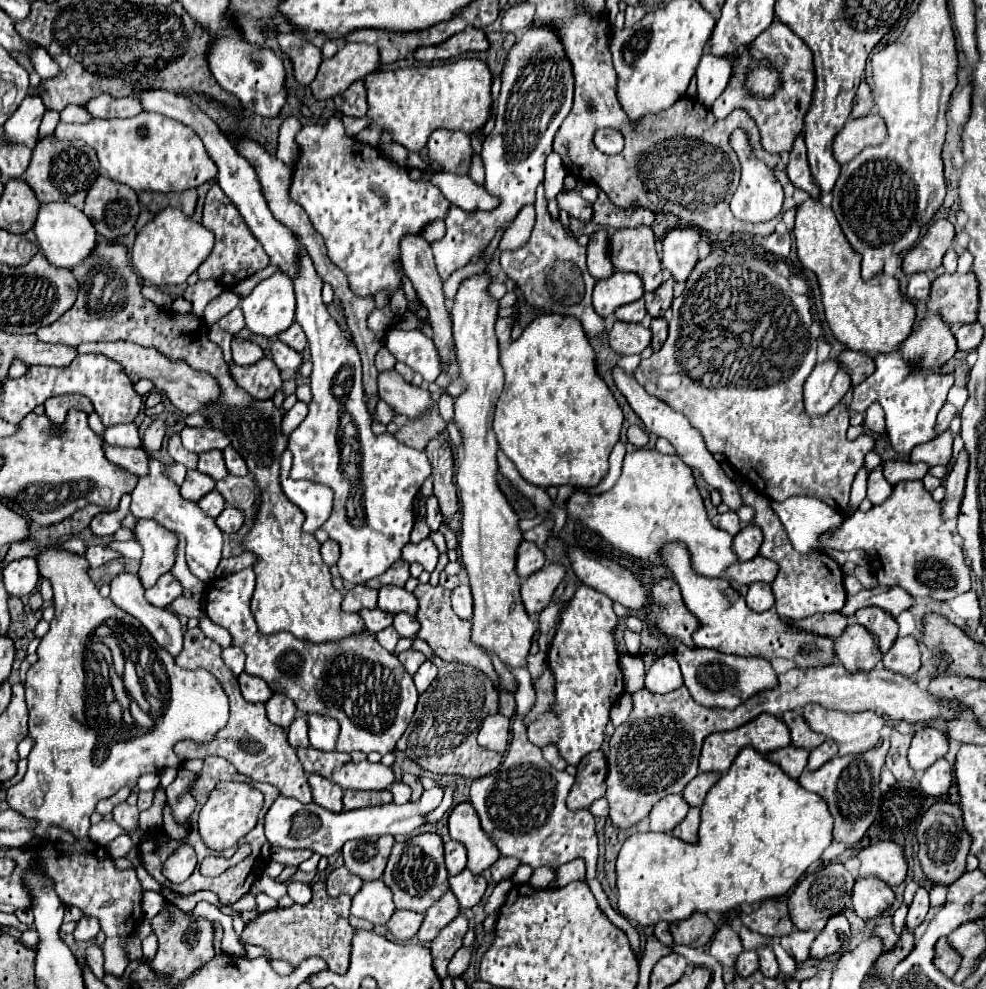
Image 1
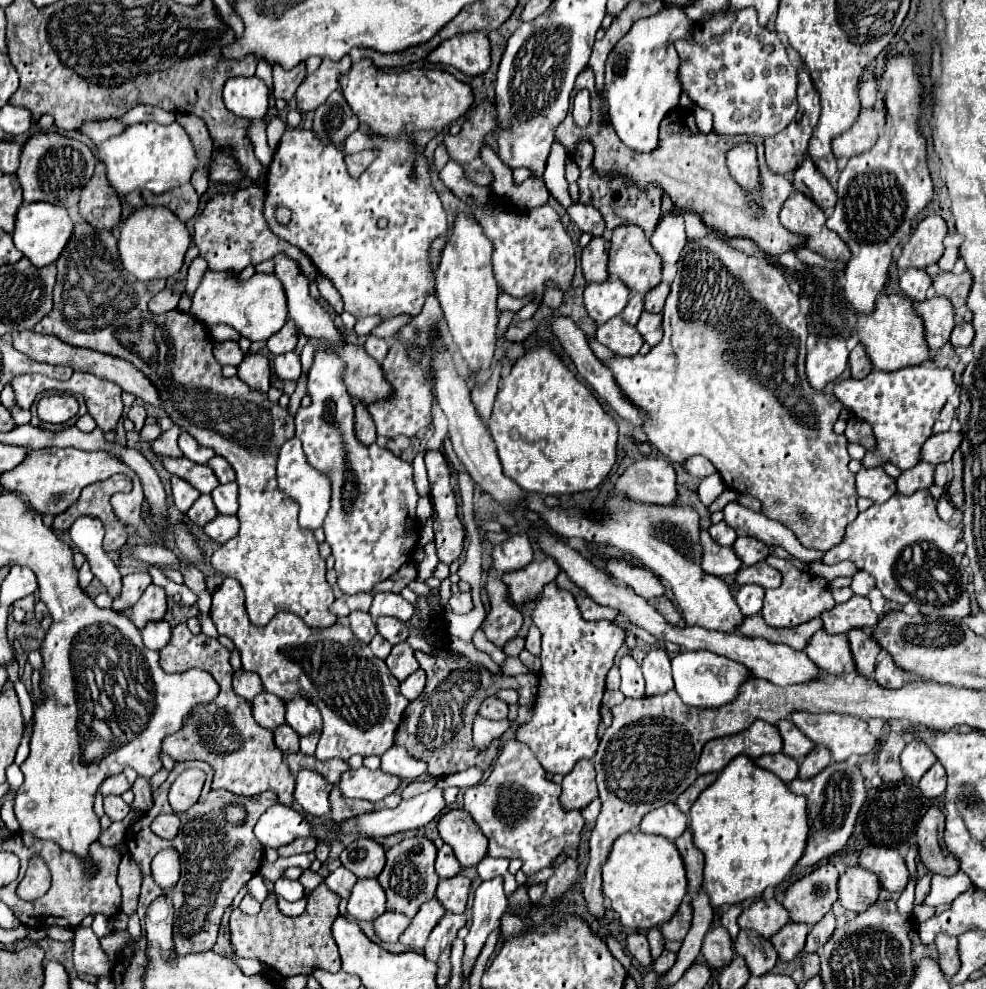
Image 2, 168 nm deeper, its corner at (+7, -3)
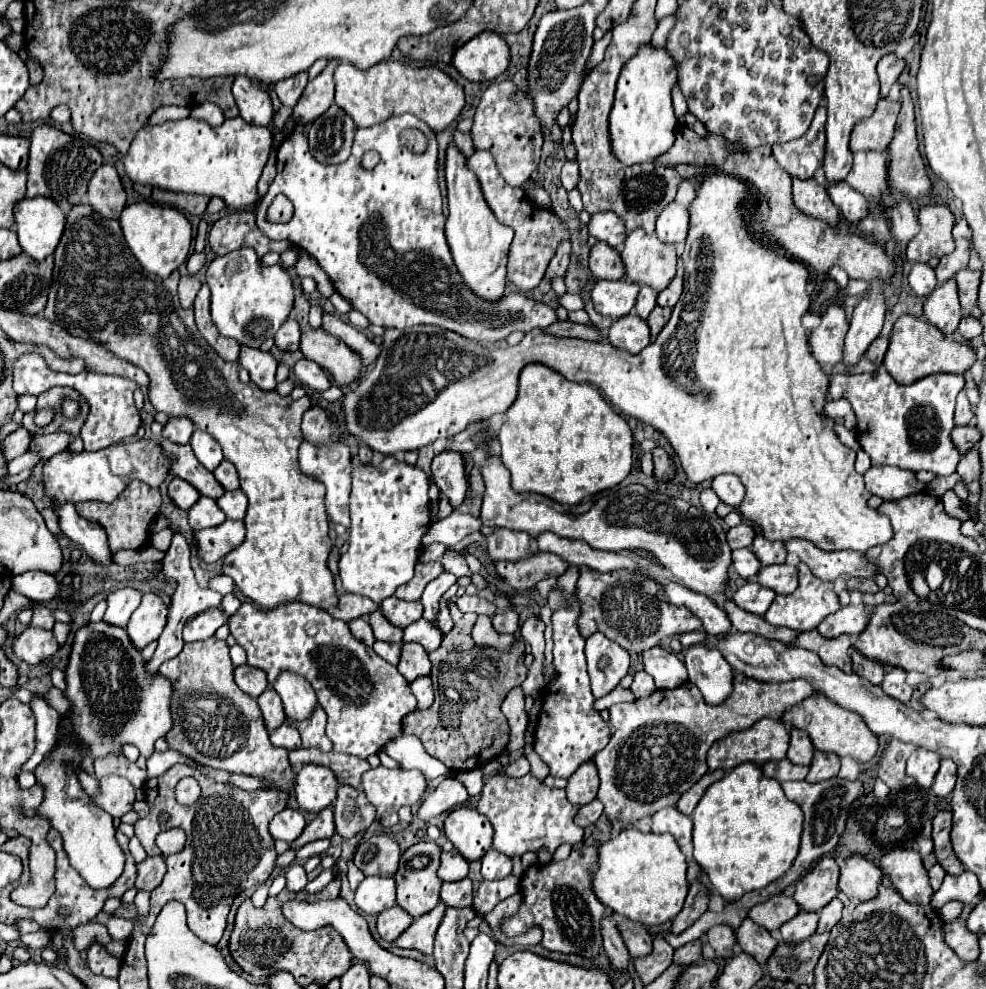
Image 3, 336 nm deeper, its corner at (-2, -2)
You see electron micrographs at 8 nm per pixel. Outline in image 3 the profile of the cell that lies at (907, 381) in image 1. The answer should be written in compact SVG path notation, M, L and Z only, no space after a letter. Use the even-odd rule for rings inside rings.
M879 367L873 373L849 375L849 379L845 379L845 373L833 373L827 389L827 401L841 399L841 391L845 391L845 387L849 387L849 395L845 395L845 399L851 403L857 417L855 433L861 449L871 457L871 465L891 465L915 473L955 473L961 455L951 441L951 431L955 427L955 397L965 387L963 375L937 373L923 377L913 385L897 385L885 367Z

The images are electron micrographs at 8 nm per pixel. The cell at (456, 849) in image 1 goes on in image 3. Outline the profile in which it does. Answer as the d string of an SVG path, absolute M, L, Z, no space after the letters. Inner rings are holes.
M453 849L451 853L441 853L441 867L437 871L441 881L459 881L467 877L467 861Z

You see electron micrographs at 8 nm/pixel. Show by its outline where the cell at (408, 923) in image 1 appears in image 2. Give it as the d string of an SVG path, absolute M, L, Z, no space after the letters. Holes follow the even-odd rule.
M384 912L380 918L374 920L374 930L382 942L398 942L404 930L410 926L410 918L402 914Z

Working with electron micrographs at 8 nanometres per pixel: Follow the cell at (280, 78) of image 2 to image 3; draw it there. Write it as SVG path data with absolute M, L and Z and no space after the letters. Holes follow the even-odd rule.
M307 73L293 75L293 79L285 79L285 83L277 83L275 93L283 105L293 107L299 101L305 85L307 85Z

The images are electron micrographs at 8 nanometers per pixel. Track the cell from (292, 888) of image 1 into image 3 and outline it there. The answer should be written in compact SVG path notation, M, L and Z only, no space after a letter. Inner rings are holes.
M293 861L289 865L289 869L287 869L285 875L287 875L287 889L291 889L295 893L299 893L299 891L305 889L305 885L307 885L307 873L305 873L305 869L303 869L303 865L299 861Z

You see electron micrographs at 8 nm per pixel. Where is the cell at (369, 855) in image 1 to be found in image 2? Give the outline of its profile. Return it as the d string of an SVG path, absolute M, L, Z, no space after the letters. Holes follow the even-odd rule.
M356 838L340 854L340 862L358 878L376 878L386 862L384 848L372 838Z

